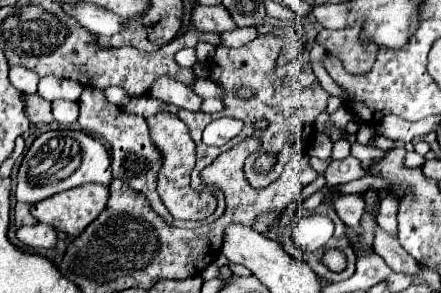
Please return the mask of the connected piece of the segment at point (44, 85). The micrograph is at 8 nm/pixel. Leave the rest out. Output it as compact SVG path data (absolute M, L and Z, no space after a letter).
M43 77L39 79L39 89L37 93L47 99L47 101L55 101L55 99L67 99L67 101L79 101L83 87L75 81L69 79L57 79L57 77Z

